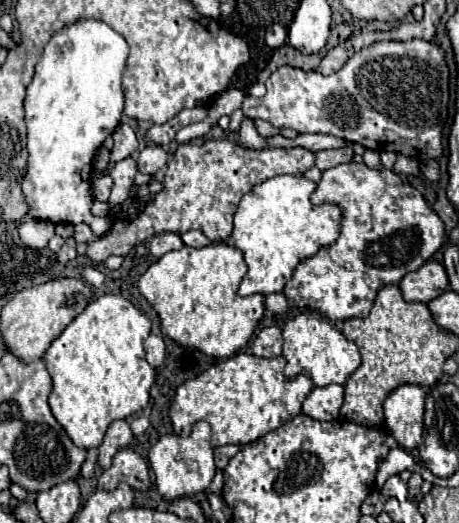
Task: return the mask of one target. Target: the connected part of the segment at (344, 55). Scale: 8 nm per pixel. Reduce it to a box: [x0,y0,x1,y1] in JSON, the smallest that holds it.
[318,41,354,75]

